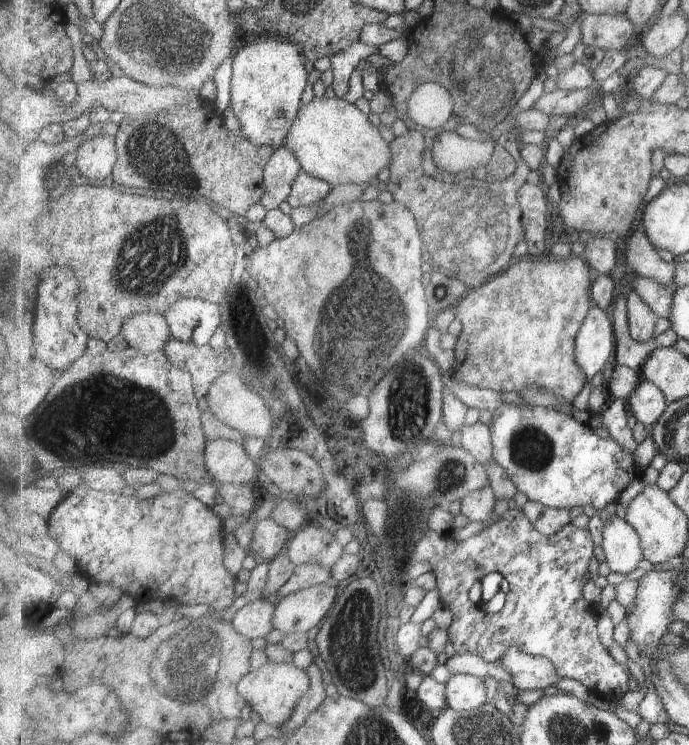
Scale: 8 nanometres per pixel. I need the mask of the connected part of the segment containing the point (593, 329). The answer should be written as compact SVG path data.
M593 304L577 334L575 360L590 381L603 371L607 360L613 358L615 352L616 334L611 314Z

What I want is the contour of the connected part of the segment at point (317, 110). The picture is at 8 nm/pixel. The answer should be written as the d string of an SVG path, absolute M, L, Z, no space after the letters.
M314 97L311 102L301 106L297 122L289 130L284 146L289 148L297 160L301 162L303 171L307 171L310 176L323 179L325 182L337 186L337 184L365 184L377 178L385 168L389 169L393 156L390 142L385 142L381 136L379 128L371 124L369 116L363 114L354 103L347 102L347 99L334 97Z

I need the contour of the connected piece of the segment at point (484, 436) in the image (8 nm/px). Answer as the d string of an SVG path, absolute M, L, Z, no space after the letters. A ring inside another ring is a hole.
M479 422L473 425L465 424L460 438L463 440L463 448L476 457L476 462L481 463L481 466L485 466L489 460L494 460L495 446L489 425Z

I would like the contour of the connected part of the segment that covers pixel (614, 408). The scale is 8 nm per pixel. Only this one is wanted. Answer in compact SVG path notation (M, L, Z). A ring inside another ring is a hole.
M615 399L599 414L603 416L601 418L603 427L611 432L611 438L624 446L625 450L634 452L639 443L635 440L633 429L629 428L626 401L626 399Z

